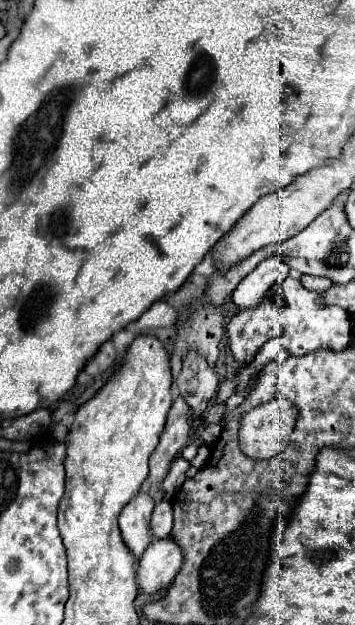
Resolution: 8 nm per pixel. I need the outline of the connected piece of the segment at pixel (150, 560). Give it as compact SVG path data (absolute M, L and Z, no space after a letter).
M154 539L144 551L138 563L138 587L144 593L158 593L166 589L174 577L180 573L184 563L184 553L176 541Z

